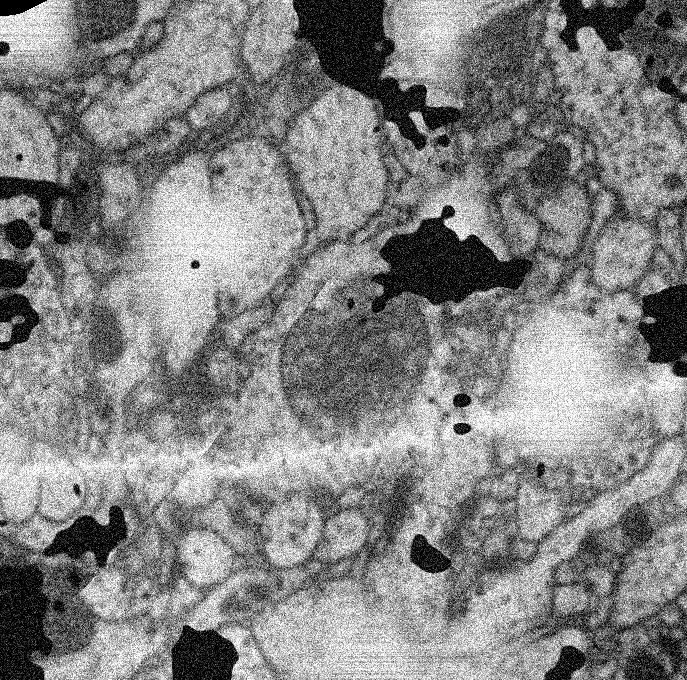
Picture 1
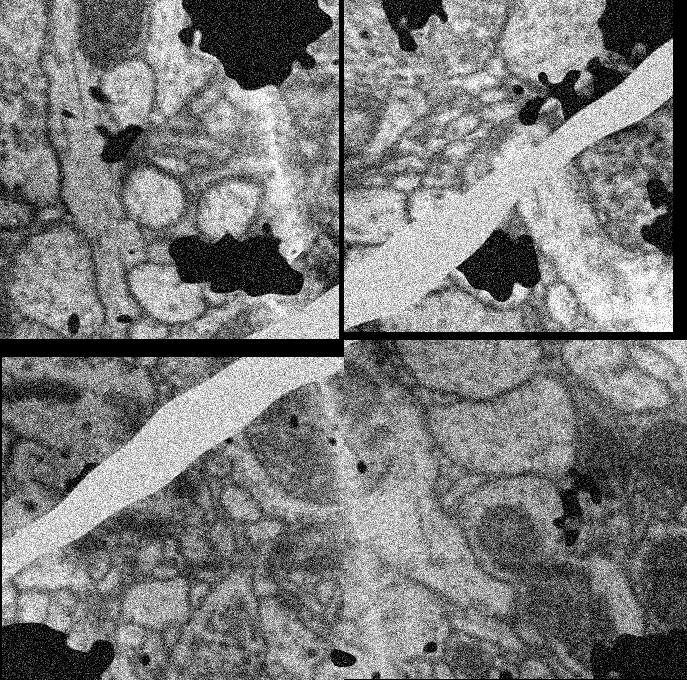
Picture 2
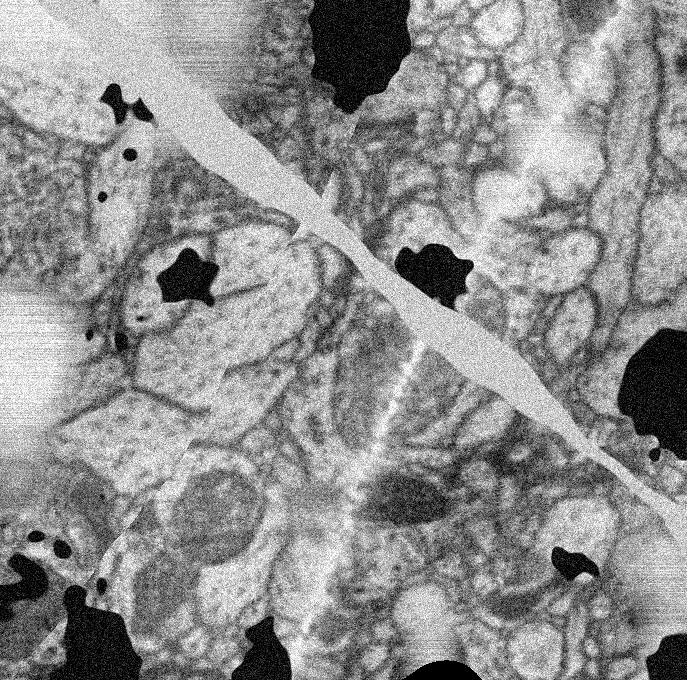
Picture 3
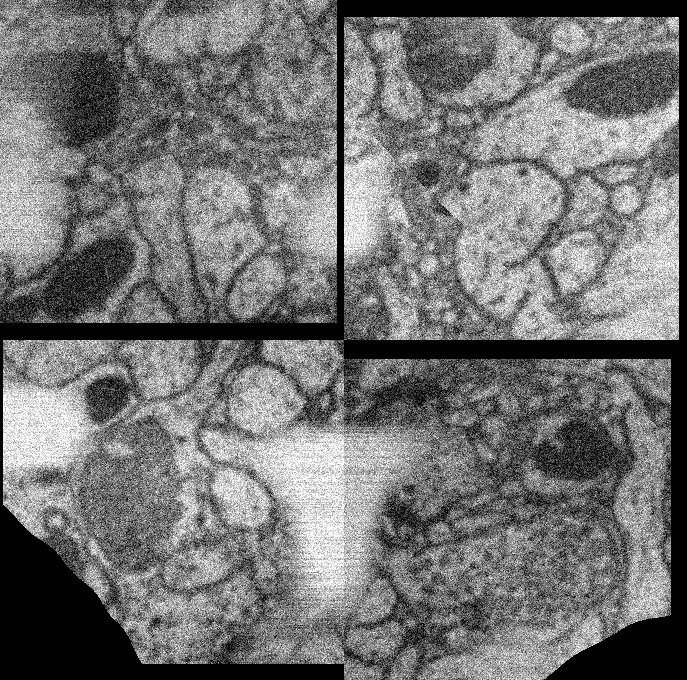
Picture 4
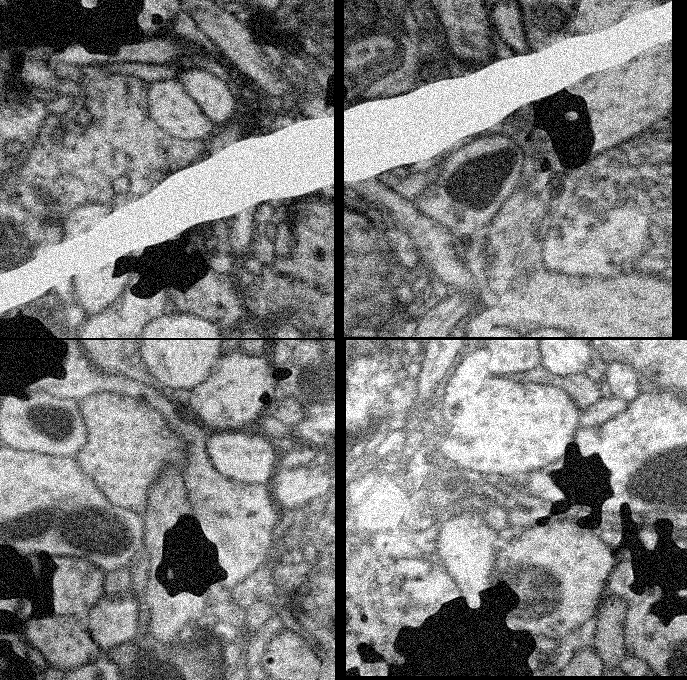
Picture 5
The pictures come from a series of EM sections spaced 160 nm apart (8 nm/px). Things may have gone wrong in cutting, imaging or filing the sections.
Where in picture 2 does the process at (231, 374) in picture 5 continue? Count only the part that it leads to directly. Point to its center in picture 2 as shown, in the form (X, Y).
(224, 212)

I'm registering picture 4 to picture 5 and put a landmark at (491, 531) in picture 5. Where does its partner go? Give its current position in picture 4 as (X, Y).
(442, 109)

